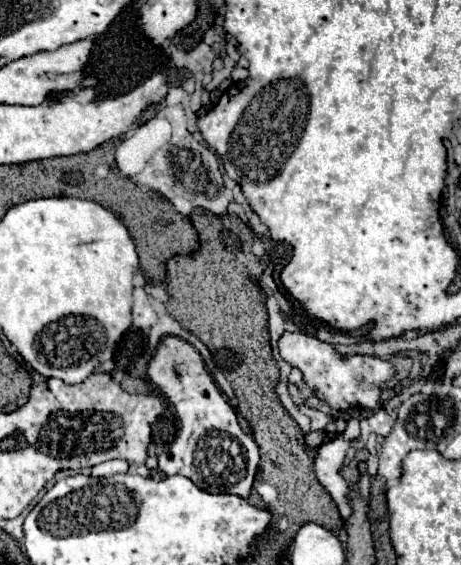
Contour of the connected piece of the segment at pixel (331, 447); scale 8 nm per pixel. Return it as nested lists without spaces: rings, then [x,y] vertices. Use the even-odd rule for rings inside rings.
[[[350,419],[346,429],[336,435],[334,439],[326,441],[324,445],[320,445],[316,449],[316,459],[314,459],[314,471],[318,481],[324,485],[324,489],[332,495],[332,499],[336,501],[340,515],[346,519],[350,515],[350,505],[346,501],[346,493],[348,493],[348,485],[340,475],[340,467],[344,463],[346,451],[350,449],[352,441],[360,435],[360,425],[358,419]]]

